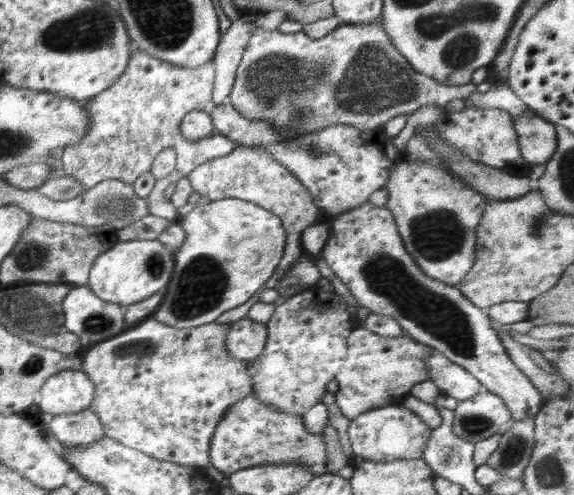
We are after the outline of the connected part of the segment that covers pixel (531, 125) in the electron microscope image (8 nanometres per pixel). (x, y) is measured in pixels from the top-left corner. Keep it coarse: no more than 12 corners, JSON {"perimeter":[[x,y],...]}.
{"perimeter":[[533,112],[515,116],[523,160],[544,165],[556,126]]}

